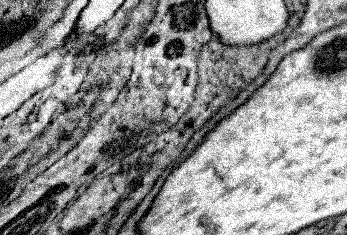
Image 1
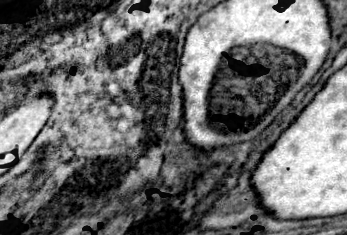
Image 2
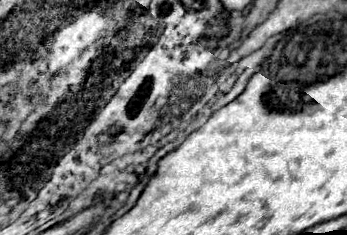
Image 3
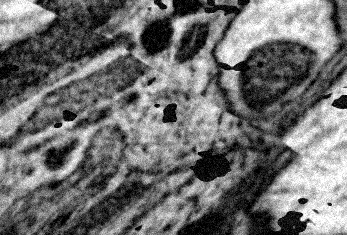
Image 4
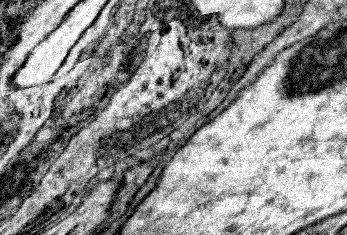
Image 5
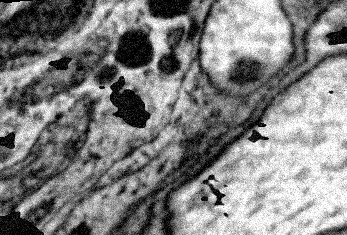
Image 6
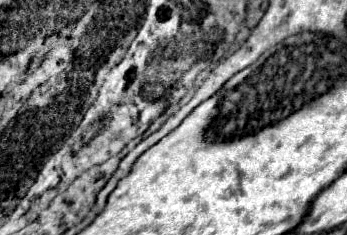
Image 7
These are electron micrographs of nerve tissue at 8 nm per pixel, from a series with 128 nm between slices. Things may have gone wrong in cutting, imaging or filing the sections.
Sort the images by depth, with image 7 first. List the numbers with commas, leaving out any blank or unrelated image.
7, 3, 5, 1, 6, 4, 2

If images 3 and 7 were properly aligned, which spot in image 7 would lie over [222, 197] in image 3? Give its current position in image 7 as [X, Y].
[203, 203]

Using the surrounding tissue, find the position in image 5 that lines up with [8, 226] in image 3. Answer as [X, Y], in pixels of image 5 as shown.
[0, 234]

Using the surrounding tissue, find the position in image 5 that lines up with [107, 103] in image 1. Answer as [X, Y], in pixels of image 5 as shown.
[116, 100]

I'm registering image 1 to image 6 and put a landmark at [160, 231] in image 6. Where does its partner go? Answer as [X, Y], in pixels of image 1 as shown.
[174, 219]

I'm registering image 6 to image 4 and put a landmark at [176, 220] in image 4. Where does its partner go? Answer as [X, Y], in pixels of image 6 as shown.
[130, 218]

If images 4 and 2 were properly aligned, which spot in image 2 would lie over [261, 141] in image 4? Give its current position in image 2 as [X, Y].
[208, 133]

